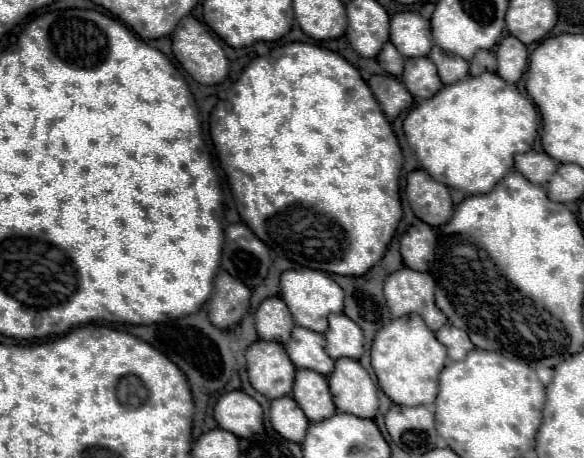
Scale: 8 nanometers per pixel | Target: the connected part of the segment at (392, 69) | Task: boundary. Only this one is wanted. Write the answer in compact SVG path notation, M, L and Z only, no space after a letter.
M387 42L387 44L383 46L383 52L377 56L377 60L379 60L381 68L383 68L387 74L397 76L397 78L401 76L405 58L403 58L403 56L397 52L397 48L395 48L391 42Z

